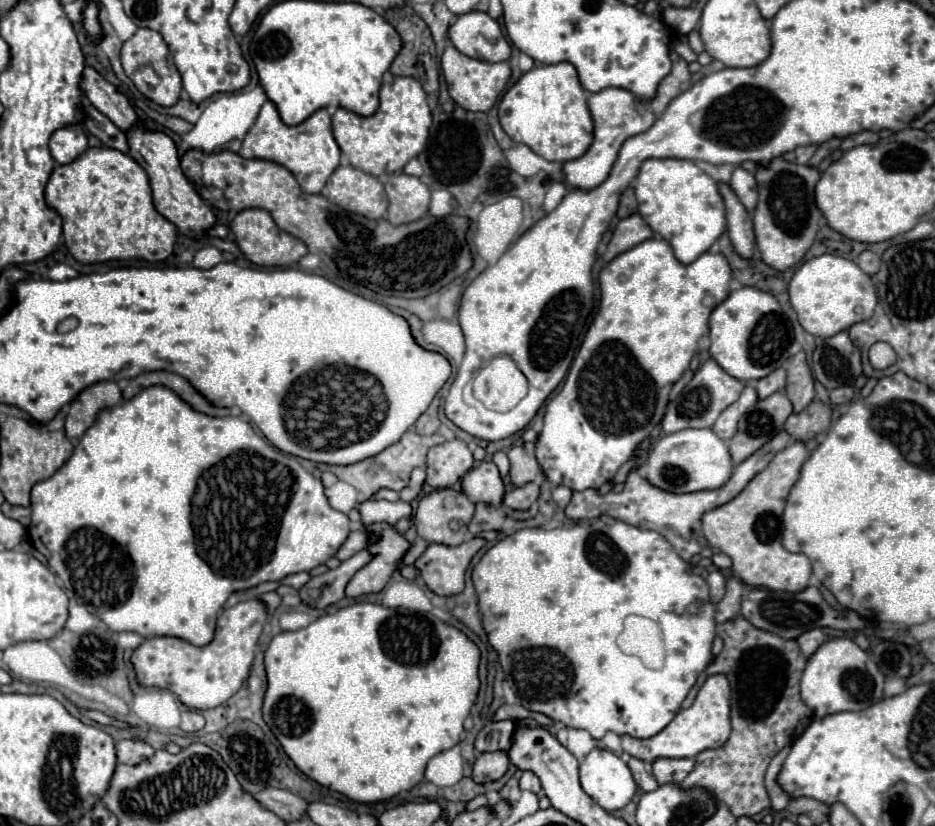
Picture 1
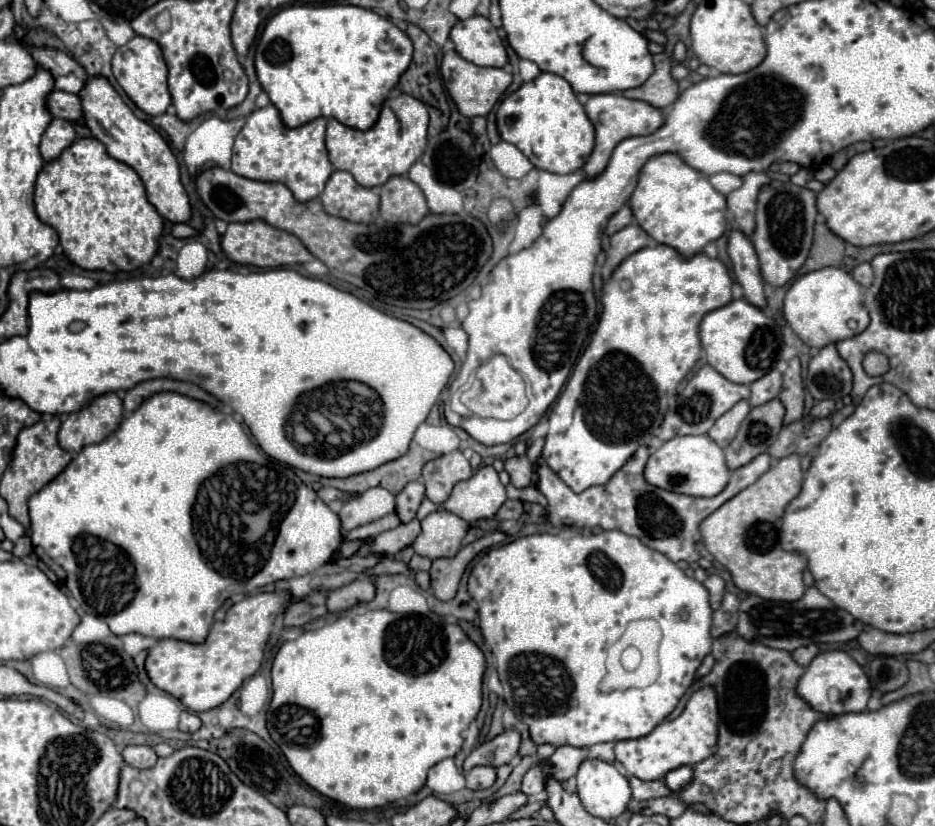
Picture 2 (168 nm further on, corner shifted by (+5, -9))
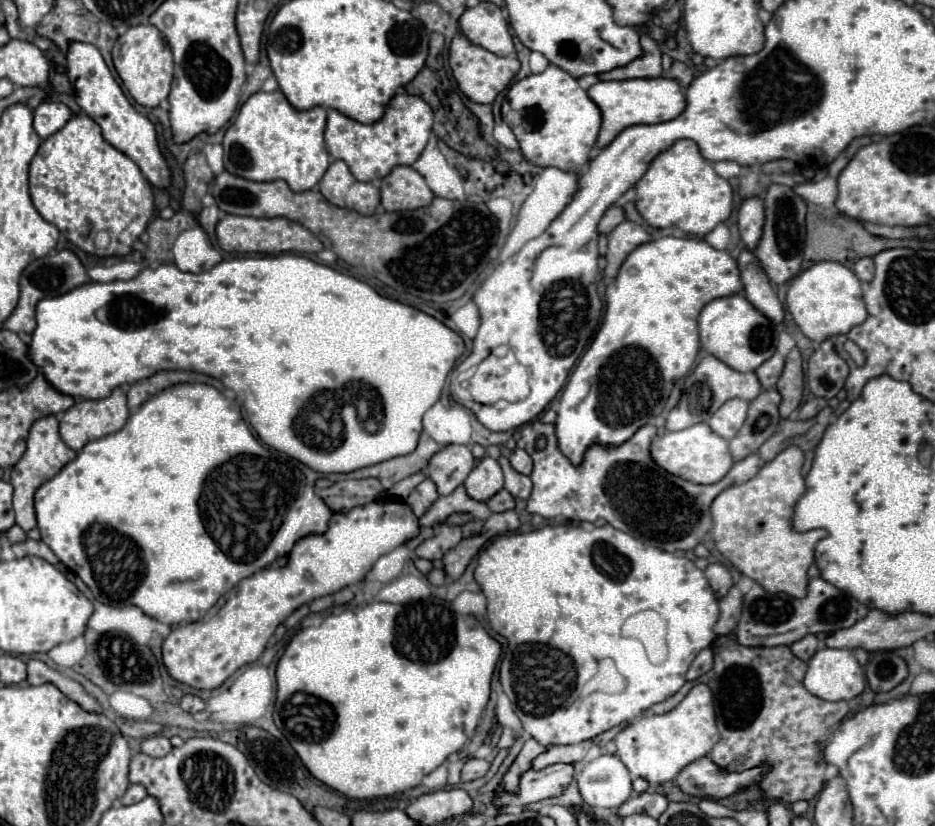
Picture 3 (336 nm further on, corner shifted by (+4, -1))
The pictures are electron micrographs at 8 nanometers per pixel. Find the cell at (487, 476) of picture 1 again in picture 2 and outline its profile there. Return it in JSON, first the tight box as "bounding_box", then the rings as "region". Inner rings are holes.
{"bounding_box":[441,467,505,523],"region":[[[479,467],[471,479],[453,487],[451,497],[441,509],[459,515],[467,523],[475,523],[477,519],[493,517],[505,501],[505,487],[501,485],[497,471],[493,467]]]}

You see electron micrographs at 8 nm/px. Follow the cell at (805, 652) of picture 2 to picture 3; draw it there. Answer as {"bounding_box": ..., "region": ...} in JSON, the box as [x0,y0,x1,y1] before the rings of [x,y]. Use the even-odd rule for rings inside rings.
{"bounding_box":[790,635,818,661],"region":[[[806,635],[804,639],[792,643],[790,649],[792,649],[792,653],[794,653],[798,659],[808,661],[808,659],[816,653],[816,649],[818,649],[818,637],[816,637],[816,635]]]}

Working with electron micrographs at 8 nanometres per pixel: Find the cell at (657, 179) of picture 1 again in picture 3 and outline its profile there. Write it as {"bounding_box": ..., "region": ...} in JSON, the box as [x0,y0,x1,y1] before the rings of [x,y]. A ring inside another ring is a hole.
{"bounding_box":[636,139,732,235],"region":[[[680,139],[662,151],[636,183],[636,209],[646,223],[658,229],[676,227],[690,235],[708,235],[732,213],[732,187],[718,177],[694,141]]]}

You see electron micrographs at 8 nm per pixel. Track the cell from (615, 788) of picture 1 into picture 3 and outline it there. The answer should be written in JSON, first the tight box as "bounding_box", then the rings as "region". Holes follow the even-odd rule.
{"bounding_box":[578,752,634,809],"region":[[[615,752],[586,763],[578,775],[578,787],[586,805],[618,809],[632,795],[634,779]]]}

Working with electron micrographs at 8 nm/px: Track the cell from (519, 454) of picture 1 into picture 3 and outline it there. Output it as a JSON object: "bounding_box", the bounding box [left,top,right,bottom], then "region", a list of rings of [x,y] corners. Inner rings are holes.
{"bounding_box":[510,449,532,475],"region":[[[514,449],[510,455],[510,465],[522,473],[522,475],[530,475],[532,473],[532,459],[524,449]]]}

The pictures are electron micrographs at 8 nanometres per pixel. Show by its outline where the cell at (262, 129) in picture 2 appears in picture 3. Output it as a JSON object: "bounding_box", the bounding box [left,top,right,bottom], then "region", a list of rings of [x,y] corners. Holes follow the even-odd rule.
{"bounding_box":[224,91,330,191],"region":[[[280,91],[272,93],[254,93],[238,111],[238,117],[234,123],[228,127],[224,135],[224,169],[250,179],[250,181],[276,181],[284,179],[292,191],[308,191],[314,189],[320,179],[324,177],[328,165],[330,165],[330,155],[324,145],[324,127],[326,127],[326,111],[322,107],[312,107],[308,111],[296,111],[288,99]]]}

